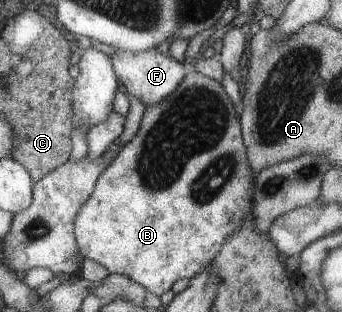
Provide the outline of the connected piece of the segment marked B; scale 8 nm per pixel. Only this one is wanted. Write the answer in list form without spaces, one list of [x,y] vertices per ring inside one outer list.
[[[194,68],[189,70],[181,84],[178,84],[172,92],[172,95],[165,97],[156,105],[147,105],[137,134],[125,144],[101,174],[95,190],[86,200],[84,206],[81,207],[80,214],[76,216],[76,240],[79,242],[83,257],[95,260],[111,273],[127,276],[127,278],[141,284],[148,292],[157,294],[157,296],[171,290],[171,287],[179,278],[192,279],[195,275],[201,274],[204,268],[209,266],[219,254],[224,242],[240,228],[248,213],[253,210],[254,172],[248,161],[247,145],[243,144],[244,136],[241,136],[242,128],[239,119],[235,114],[235,110],[233,110],[233,102],[229,100],[223,86],[212,77],[197,73]]]

